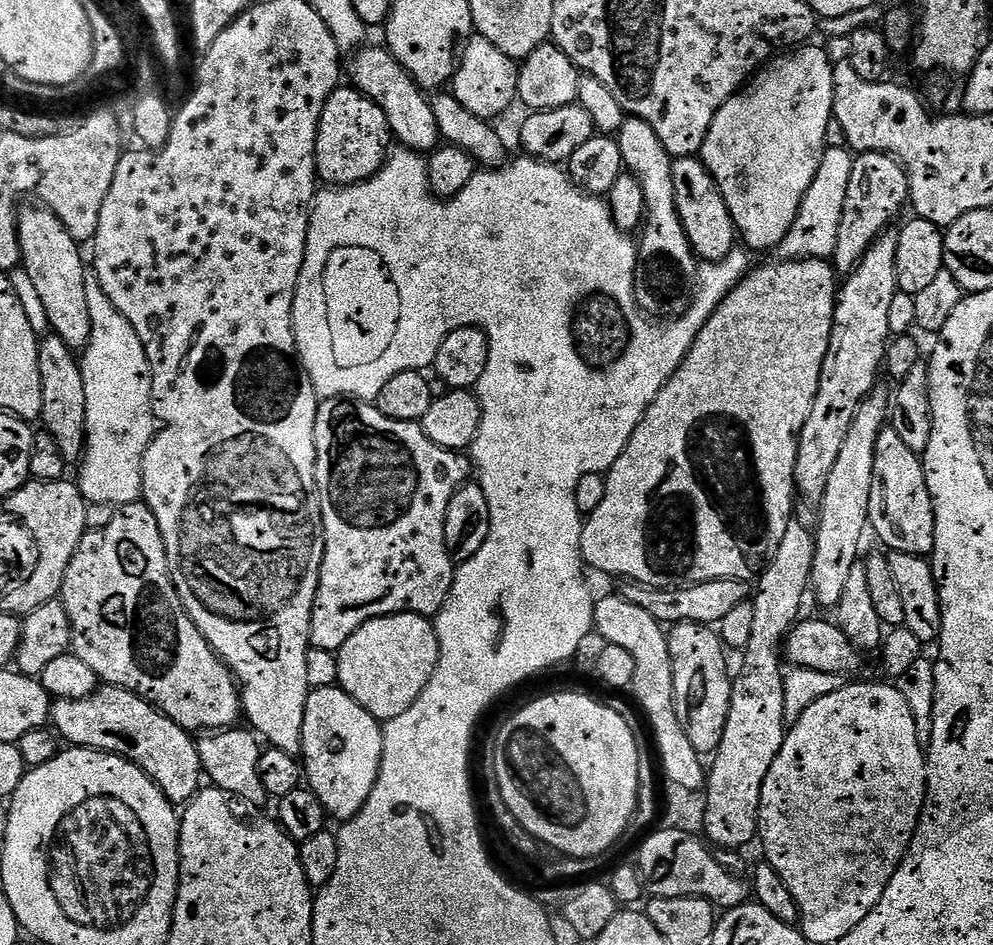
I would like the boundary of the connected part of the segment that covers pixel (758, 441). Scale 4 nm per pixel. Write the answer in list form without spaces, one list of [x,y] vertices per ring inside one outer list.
[[[781,259],[779,263],[764,264],[761,268],[753,267],[748,275],[736,283],[734,290],[726,294],[718,310],[714,310],[706,326],[702,326],[694,346],[690,346],[676,373],[668,379],[666,386],[654,398],[642,422],[638,422],[638,430],[634,430],[630,442],[626,442],[626,450],[622,450],[614,466],[608,469],[604,476],[606,494],[602,497],[598,510],[587,513],[582,530],[580,555],[591,571],[593,568],[594,571],[605,572],[608,576],[621,576],[621,581],[639,584],[645,588],[675,590],[722,578],[751,581],[759,577],[774,558],[774,554],[778,554],[778,545],[782,543],[782,538],[786,534],[786,526],[790,526],[794,518],[792,499],[795,501],[798,496],[796,459],[800,435],[806,426],[806,418],[810,418],[810,410],[818,394],[822,362],[830,346],[838,295],[838,273],[828,260]]]

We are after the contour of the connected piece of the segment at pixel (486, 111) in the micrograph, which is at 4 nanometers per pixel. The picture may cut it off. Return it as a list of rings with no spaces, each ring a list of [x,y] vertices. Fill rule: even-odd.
[[[476,34],[463,41],[450,91],[458,98],[458,102],[462,102],[462,106],[466,106],[466,110],[470,110],[470,114],[478,114],[478,118],[492,122],[495,121],[495,116],[502,115],[512,103],[517,103],[519,77],[517,61],[502,54],[494,42]]]

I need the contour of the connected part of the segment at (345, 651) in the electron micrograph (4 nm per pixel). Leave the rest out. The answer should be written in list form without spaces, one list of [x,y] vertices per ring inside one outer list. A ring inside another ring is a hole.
[[[413,612],[379,616],[376,620],[367,620],[340,647],[336,657],[338,684],[375,720],[387,722],[398,718],[398,714],[406,714],[406,710],[418,702],[418,694],[426,690],[426,682],[430,682],[439,657],[436,626],[429,617]]]

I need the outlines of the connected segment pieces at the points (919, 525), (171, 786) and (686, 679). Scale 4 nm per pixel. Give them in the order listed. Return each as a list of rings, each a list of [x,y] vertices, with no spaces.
[[[891,426],[884,427],[882,434],[878,434],[878,446],[874,446],[874,486],[870,486],[868,522],[871,531],[873,533],[876,531],[877,538],[885,544],[885,549],[925,558],[931,557],[936,519],[932,495],[926,486],[924,462],[917,452],[910,450],[910,446],[902,442],[902,438],[898,438],[898,430],[894,430]]]
[[[97,687],[94,694],[77,700],[56,700],[52,706],[51,727],[61,741],[77,748],[112,752],[138,765],[162,790],[173,806],[187,805],[202,787],[200,755],[196,740],[164,712],[125,688]]]
[[[678,624],[668,632],[668,645],[670,662],[674,666],[674,702],[678,722],[682,722],[682,730],[686,730],[686,738],[690,738],[690,746],[694,746],[696,752],[715,753],[726,730],[732,693],[732,676],[724,661],[724,641],[715,627]]]

